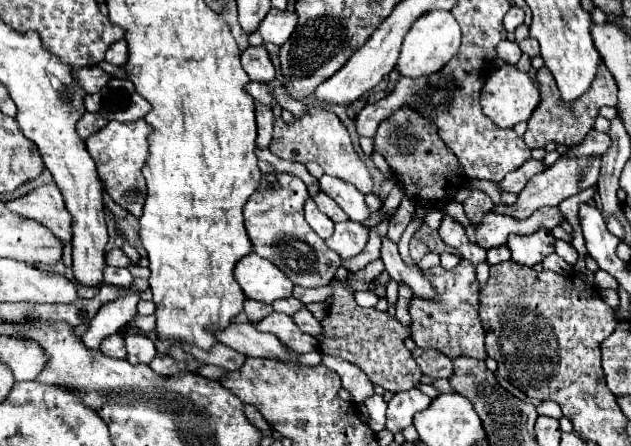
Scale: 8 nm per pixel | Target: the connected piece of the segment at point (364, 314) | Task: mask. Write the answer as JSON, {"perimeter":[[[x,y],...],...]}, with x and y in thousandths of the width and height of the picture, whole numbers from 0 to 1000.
{"perimeter":[[[526,628],[529,677],[520,691],[520,713],[510,726],[510,758],[504,758],[507,789],[520,798],[542,803],[586,848],[590,861],[602,861],[609,874],[637,879],[659,870],[669,848],[669,830],[659,821],[653,794],[640,776],[640,758],[650,753],[650,740],[637,731],[628,713],[618,713],[612,700],[599,700],[596,691],[574,691],[561,677],[561,659],[552,655],[539,632]]]}

